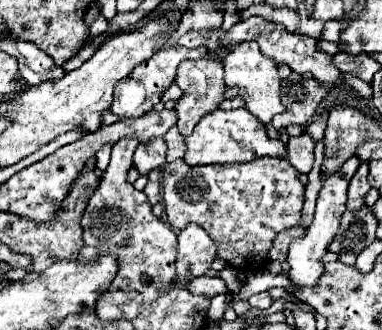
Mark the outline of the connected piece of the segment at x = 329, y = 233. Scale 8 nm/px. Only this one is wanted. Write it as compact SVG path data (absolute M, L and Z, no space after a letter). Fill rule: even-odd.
M357 156L349 158L341 168L339 172L335 172L333 176L325 178L323 182L323 188L319 192L319 198L317 198L317 208L315 208L315 216L313 216L313 222L311 226L307 228L305 236L299 238L299 240L293 240L291 242L291 248L289 248L289 258L287 258L287 264L289 264L289 282L291 286L295 286L297 290L303 290L303 288L315 288L317 282L321 280L323 272L325 272L325 266L321 262L321 258L327 254L327 246L333 242L333 236L337 234L337 228L339 228L339 222L341 222L341 214L347 210L347 188L349 188L349 180L351 176L355 174L357 166L361 164L361 160Z

